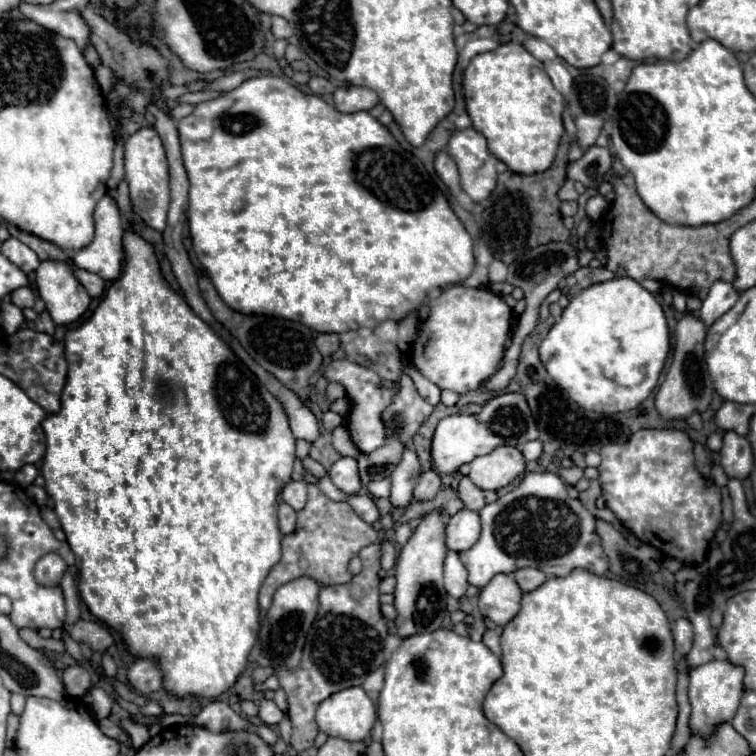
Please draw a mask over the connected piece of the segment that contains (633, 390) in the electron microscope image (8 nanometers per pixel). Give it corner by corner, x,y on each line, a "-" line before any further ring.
614,277
596,283
572,297
560,319
540,343
540,359
548,375
572,401
594,413
620,413
638,407
654,391
668,351
670,333
664,311
654,295
632,277

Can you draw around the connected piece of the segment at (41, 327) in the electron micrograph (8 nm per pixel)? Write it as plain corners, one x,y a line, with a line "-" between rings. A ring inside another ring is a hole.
48,311
38,313
36,329
38,329
38,331
44,331
44,333
48,333
48,335
52,335
52,333
54,333
54,321
52,321
52,317
50,317
50,313
48,313

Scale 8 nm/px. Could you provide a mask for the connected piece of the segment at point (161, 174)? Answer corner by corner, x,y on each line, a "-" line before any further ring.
142,127
134,135
126,139
126,181
130,187
130,201
132,209
148,223
148,227
156,231
164,231
166,217
168,217
168,163
164,155
164,145
158,133
152,127

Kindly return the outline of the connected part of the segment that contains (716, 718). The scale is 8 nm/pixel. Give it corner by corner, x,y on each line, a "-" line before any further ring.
710,661
690,671
688,699
692,705
692,713
690,713
688,725
692,735
700,735
702,739
708,739
716,733
716,729
722,723
728,723
736,715
740,697
744,693
742,679
744,679
742,667
732,667
732,663
728,661

